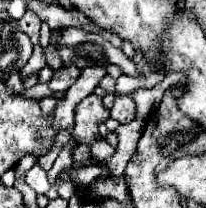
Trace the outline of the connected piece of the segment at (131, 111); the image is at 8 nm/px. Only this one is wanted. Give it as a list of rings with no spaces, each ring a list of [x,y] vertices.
[[[115,95],[115,105],[111,109],[111,117],[119,123],[129,123],[135,119],[135,101],[129,95]]]

